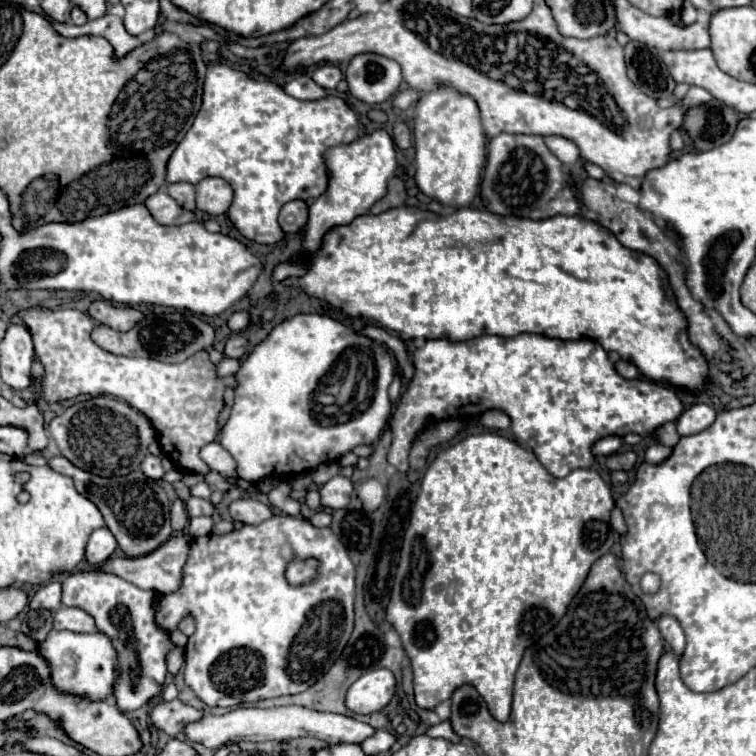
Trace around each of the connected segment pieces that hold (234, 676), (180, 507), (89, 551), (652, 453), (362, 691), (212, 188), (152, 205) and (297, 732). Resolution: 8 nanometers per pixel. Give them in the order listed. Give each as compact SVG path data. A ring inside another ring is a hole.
M274 515L270 521L264 521L262 525L244 525L228 535L212 535L210 533L204 537L196 537L190 543L190 555L188 555L188 561L184 567L184 585L176 593L162 595L156 601L156 621L169 633L177 629L179 622L188 613L194 615L196 631L194 631L194 635L190 635L188 645L186 645L184 681L206 705L232 709L244 701L262 701L262 699L274 699L274 697L282 697L282 695L298 695L298 693L306 691L310 685L314 685L314 681L320 681L330 671L330 665L334 665L334 661L338 661L338 657L342 655L342 649L346 647L346 641L350 639L352 621L354 621L354 565L352 565L344 545L338 541L338 537L334 537L330 527L318 529L302 517ZM308 557L320 559L320 575L306 585L298 585L298 587L290 585L284 577L286 565L294 559L308 559Z
M178 499L174 505L172 505L172 513L170 513L170 517L172 517L172 529L176 529L176 531L180 531L180 529L184 529L186 525L188 525L188 513L186 513L186 505Z
M108 527L96 529L88 539L84 559L86 559L88 565L98 567L98 565L102 565L102 561L108 561L112 557L116 547L118 547L118 543L116 543L116 539L114 539L114 535L110 533Z
M654 443L654 445L650 445L650 447L646 449L646 461L648 461L648 463L662 463L670 453L672 453L670 447L660 445L660 443Z
M376 669L362 675L346 693L346 707L358 715L382 711L396 691L396 679L390 669Z
M206 177L196 185L196 207L208 215L226 213L232 199L232 187L220 177Z
M158 191L144 201L144 207L160 225L182 225L194 219L194 213L182 209L166 191Z
M276 707L276 709L236 709L226 715L208 715L198 723L188 723L184 733L190 741L202 743L204 747L216 749L228 741L282 741L290 737L316 737L326 741L328 745L338 743L362 743L366 737L374 733L374 729L366 723L360 723L346 715L334 713L318 713L306 707Z

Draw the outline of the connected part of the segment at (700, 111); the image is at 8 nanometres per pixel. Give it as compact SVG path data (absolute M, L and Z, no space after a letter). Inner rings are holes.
M712 99L710 103L686 109L680 131L692 139L696 151L710 151L718 145L726 145L726 141L734 137L738 121L740 117L734 109Z

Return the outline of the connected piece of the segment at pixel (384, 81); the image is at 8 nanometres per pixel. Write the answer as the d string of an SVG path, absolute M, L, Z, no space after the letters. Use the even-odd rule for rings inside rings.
M362 53L350 61L346 81L356 99L376 105L398 93L402 73L396 61L376 53Z

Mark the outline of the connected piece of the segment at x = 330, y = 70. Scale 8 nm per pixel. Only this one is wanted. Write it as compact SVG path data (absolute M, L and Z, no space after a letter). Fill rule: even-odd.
M322 65L312 73L312 79L324 89L336 89L336 85L342 79L342 73L336 65Z

